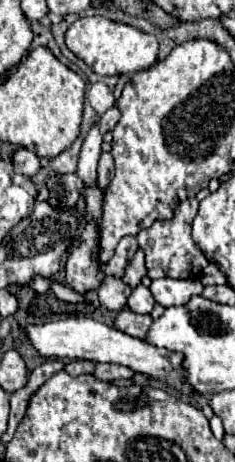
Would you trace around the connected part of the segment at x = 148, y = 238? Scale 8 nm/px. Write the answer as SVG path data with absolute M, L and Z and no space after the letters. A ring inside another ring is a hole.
M197 198L183 200L177 208L171 220L155 222L151 228L145 228L137 234L139 246L145 252L149 278L199 278L203 268L209 264L199 246L191 238L191 222L197 214L199 202Z

